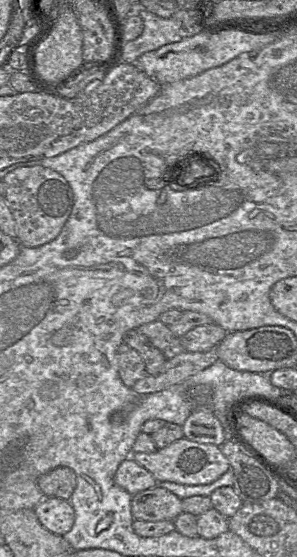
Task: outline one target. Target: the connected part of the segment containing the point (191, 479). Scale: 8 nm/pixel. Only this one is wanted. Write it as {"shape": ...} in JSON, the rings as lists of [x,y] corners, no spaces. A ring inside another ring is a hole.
{"shape":[[[185,437],[157,449],[153,453],[132,453],[134,461],[146,468],[158,482],[173,482],[185,485],[209,484],[229,469],[229,461],[214,444],[198,443]]]}

